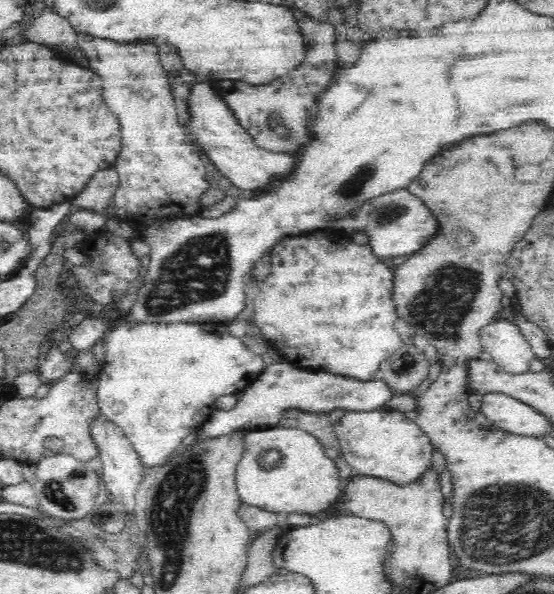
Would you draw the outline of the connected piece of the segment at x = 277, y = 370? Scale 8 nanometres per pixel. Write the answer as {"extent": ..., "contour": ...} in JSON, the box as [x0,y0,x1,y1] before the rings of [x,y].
{"extent":[199,361,396,439],"contour":[[[274,361],[244,389],[243,397],[233,409],[215,409],[209,421],[199,427],[199,439],[233,435],[235,431],[266,429],[277,425],[280,415],[287,408],[297,408],[307,412],[329,413],[333,409],[343,411],[375,411],[385,405],[396,393],[380,377],[361,381],[355,378],[333,375],[329,372],[313,371],[285,361]]]}

